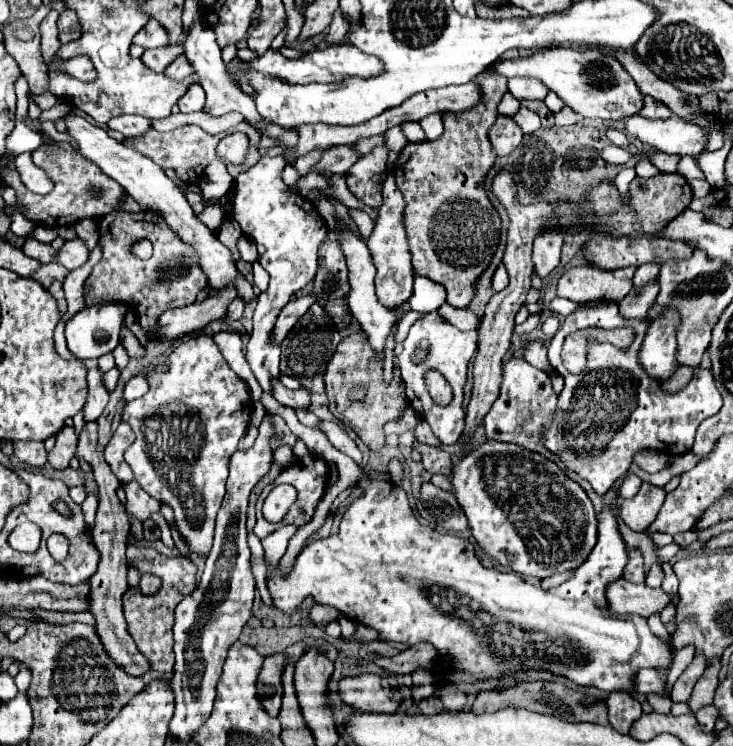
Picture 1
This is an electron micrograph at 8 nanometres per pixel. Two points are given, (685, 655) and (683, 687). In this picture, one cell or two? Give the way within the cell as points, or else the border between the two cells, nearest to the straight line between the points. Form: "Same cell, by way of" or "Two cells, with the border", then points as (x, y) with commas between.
Two cells, with the border (670, 698), (675, 682), (686, 670), (686, 668), (690, 665), (695, 656), (696, 651)

